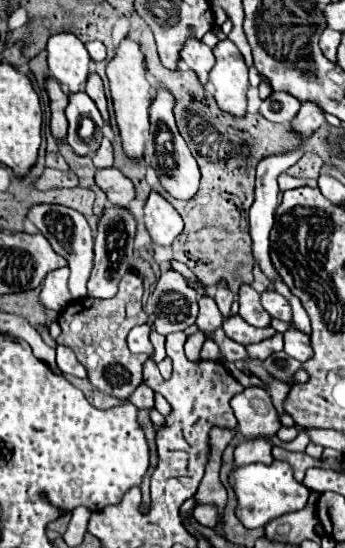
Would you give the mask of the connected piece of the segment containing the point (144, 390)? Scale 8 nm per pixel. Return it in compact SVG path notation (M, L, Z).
M139 384L139 388L133 392L133 396L129 398L137 409L153 408L153 390L147 388L145 384Z

